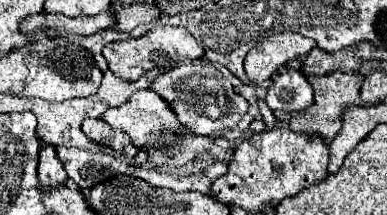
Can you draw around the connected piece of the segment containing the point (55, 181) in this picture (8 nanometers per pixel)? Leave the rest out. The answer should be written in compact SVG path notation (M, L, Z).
M44 147L40 151L40 163L38 163L38 181L44 189L54 189L58 185L66 185L68 175L62 167L62 161L58 159L54 147Z

